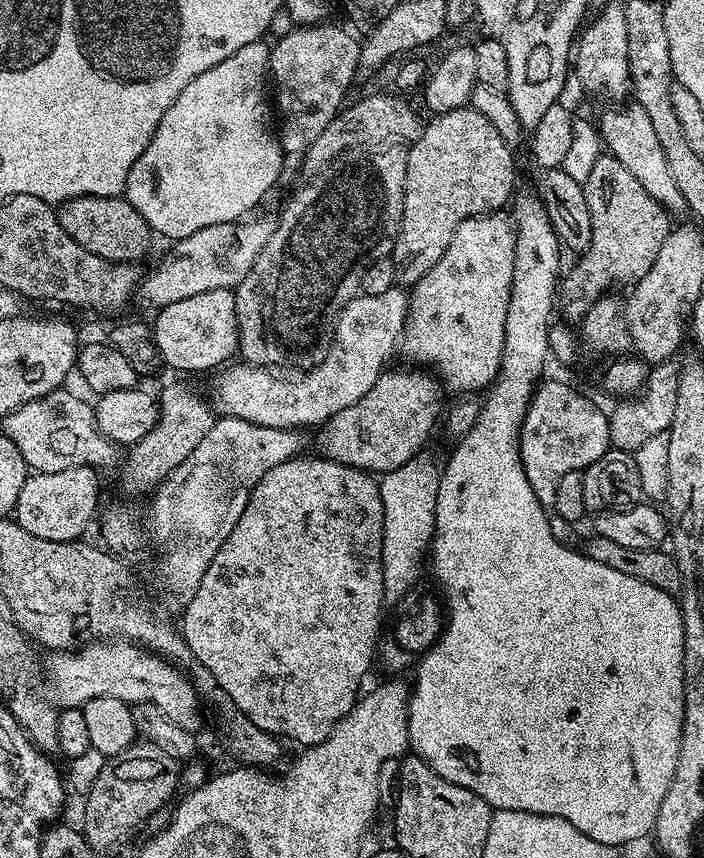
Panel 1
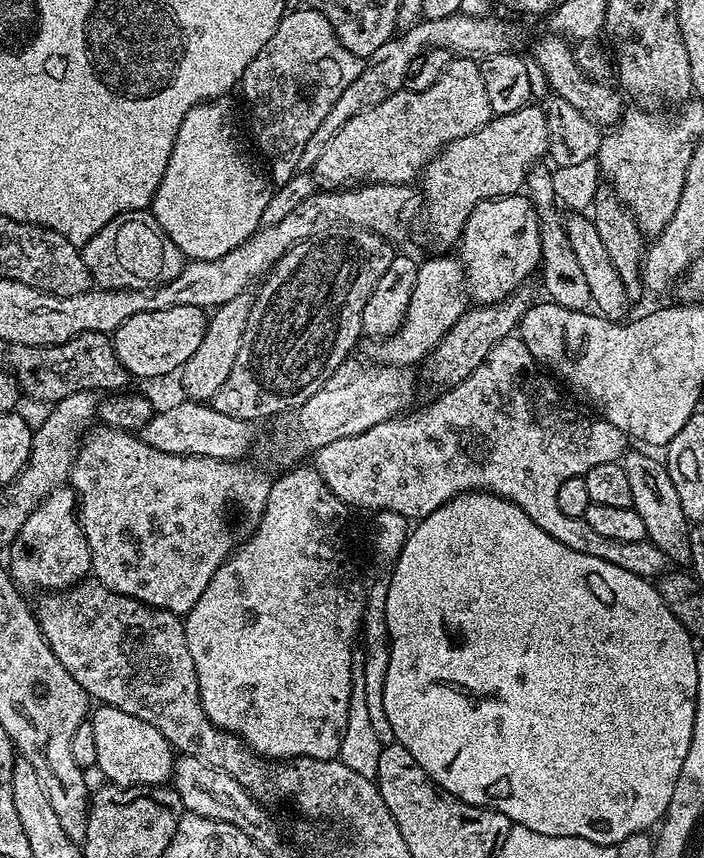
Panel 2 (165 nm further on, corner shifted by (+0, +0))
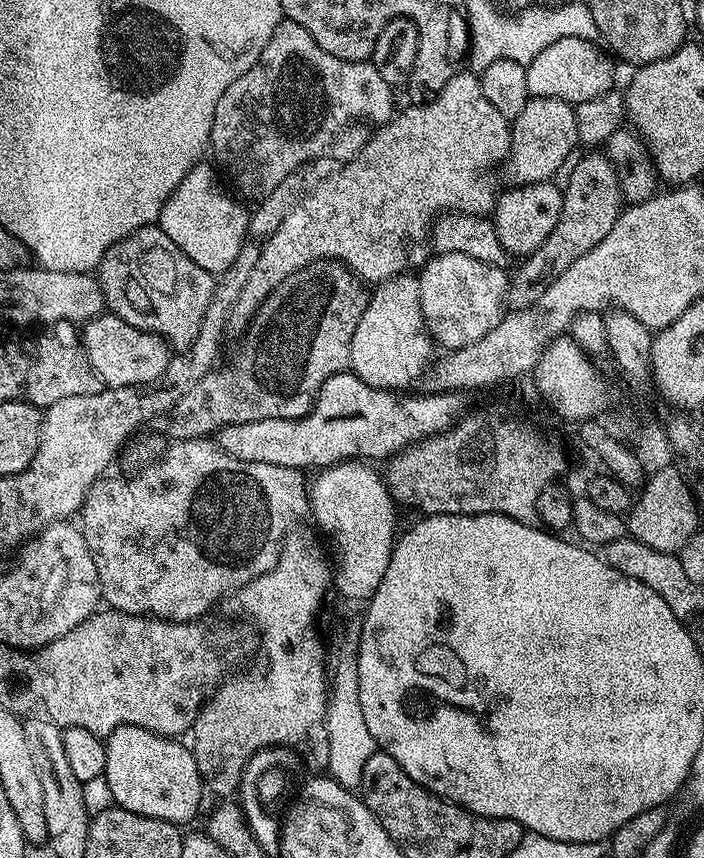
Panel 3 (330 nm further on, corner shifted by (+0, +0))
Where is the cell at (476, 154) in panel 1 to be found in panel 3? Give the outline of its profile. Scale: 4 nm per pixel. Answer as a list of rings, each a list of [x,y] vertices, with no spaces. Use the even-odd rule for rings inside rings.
[[[550,97],[530,98],[526,102],[526,106],[522,110],[522,114],[518,114],[516,119],[511,121],[512,145],[508,151],[508,159],[506,161],[506,169],[508,168],[508,176],[512,179],[513,185],[521,184],[543,184],[553,179],[552,175],[563,166],[569,163],[568,155],[575,148],[578,148],[576,139],[576,109],[573,105],[566,101],[555,100]]]

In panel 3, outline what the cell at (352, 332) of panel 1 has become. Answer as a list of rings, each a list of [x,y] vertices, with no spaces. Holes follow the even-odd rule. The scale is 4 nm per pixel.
[[[441,252],[433,255],[419,269],[420,305],[424,314],[424,321],[428,326],[428,332],[437,345],[444,350],[470,346],[470,342],[478,342],[485,334],[490,334],[494,326],[506,314],[506,307],[510,300],[510,276],[504,273],[505,269],[493,266],[486,262],[478,262],[478,258],[466,258],[466,254],[457,252]]]

